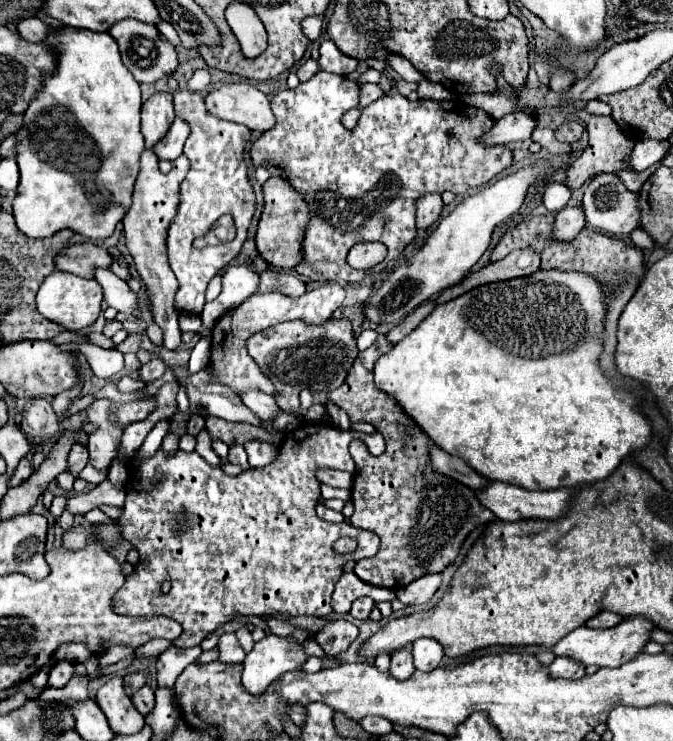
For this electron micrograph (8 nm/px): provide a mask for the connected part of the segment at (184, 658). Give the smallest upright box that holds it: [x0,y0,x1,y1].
[157,646,201,688]

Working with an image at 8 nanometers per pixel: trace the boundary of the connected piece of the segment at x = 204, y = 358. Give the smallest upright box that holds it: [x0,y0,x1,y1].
[188,337,210,373]

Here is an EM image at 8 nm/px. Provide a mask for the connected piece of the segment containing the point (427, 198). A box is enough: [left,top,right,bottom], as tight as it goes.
[417,192,443,228]

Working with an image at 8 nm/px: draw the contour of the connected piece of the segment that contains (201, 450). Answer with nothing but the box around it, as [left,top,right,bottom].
[197,430,221,466]

